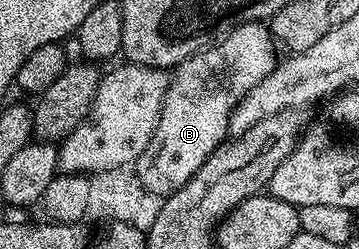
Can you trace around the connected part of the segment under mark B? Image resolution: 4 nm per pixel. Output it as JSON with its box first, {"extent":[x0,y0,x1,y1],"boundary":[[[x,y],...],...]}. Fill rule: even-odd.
{"extent":[138,23,278,194],"boundary":[[[239,23],[224,35],[228,34],[217,44],[201,52],[200,49],[193,51],[191,56],[175,65],[164,92],[164,103],[160,106],[160,121],[152,131],[150,142],[138,157],[139,181],[149,192],[171,194],[181,188],[221,147],[225,139],[224,130],[226,132],[230,126],[233,108],[276,67],[278,56],[272,53],[272,34],[263,23]]]}

